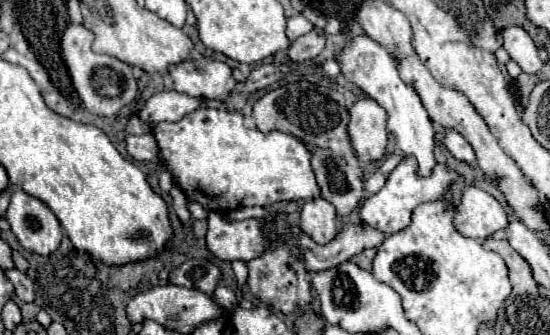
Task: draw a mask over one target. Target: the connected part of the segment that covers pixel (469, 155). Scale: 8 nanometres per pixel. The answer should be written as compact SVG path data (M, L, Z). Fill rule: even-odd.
M445 129L443 133L443 145L447 147L447 151L459 159L459 161L465 161L465 163L473 163L475 161L475 151L473 147L467 143L467 139L463 135L459 135L457 131L453 129Z

